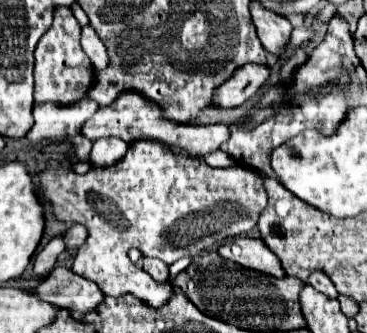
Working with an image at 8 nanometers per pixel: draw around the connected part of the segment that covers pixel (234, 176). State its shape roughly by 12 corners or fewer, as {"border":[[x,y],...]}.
{"border":[[152,139],[116,165],[46,169],[72,271],[154,309],[174,289],[128,259],[252,231],[264,181]]}

